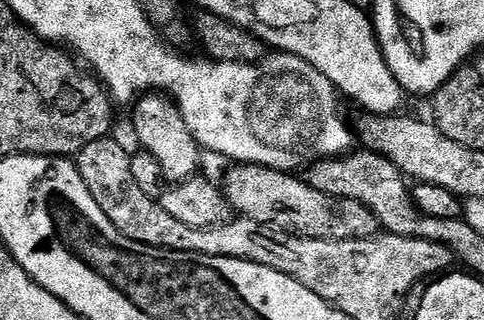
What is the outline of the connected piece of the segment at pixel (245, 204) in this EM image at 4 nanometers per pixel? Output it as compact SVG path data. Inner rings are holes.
M252 163L231 165L221 180L221 190L227 206L236 216L302 239L357 241L374 239L381 231L377 217L368 207L361 205L361 201L321 193L321 189L313 189L313 185L295 173L274 171Z

